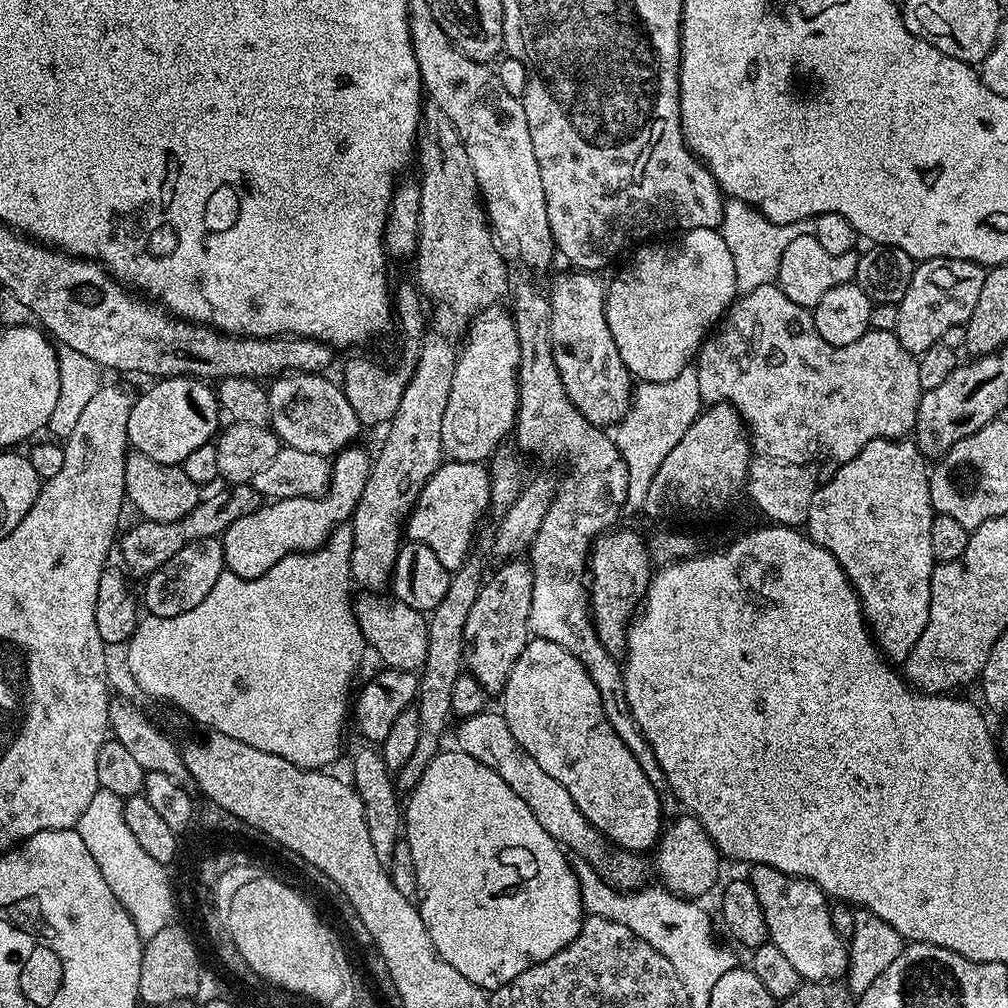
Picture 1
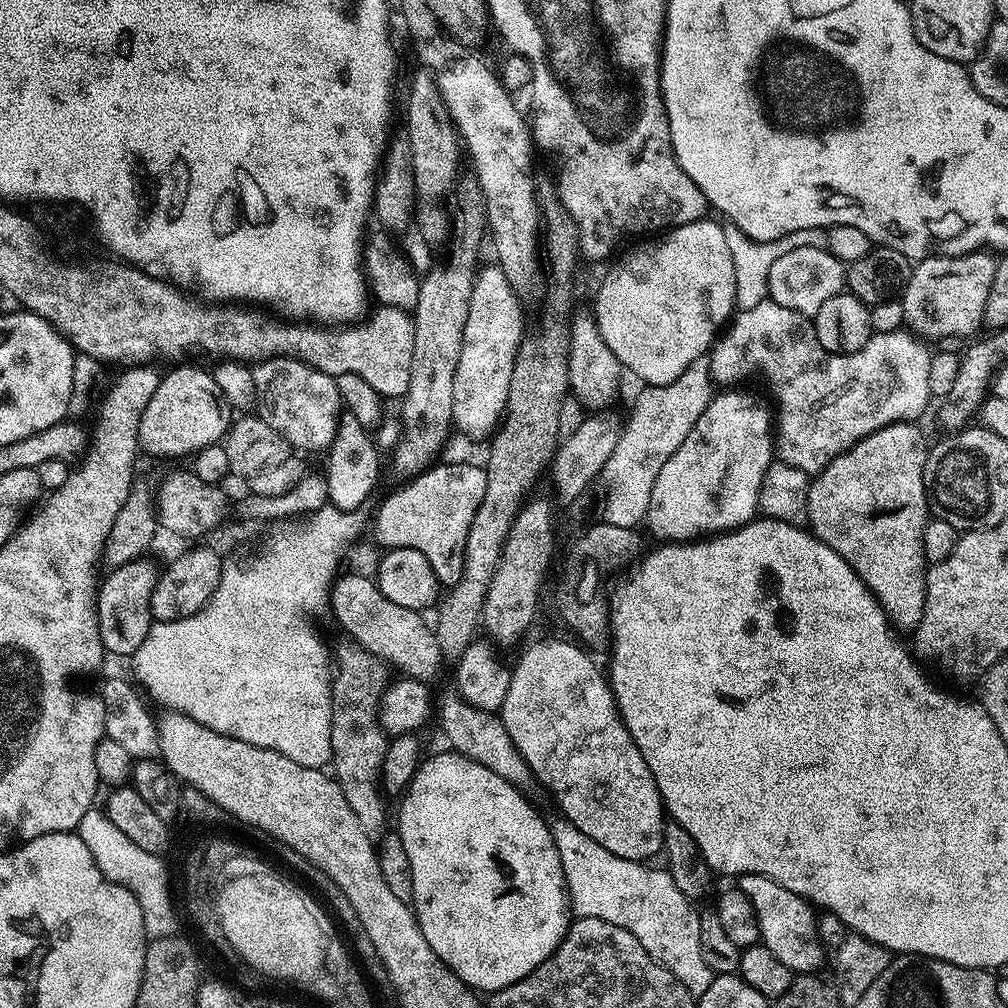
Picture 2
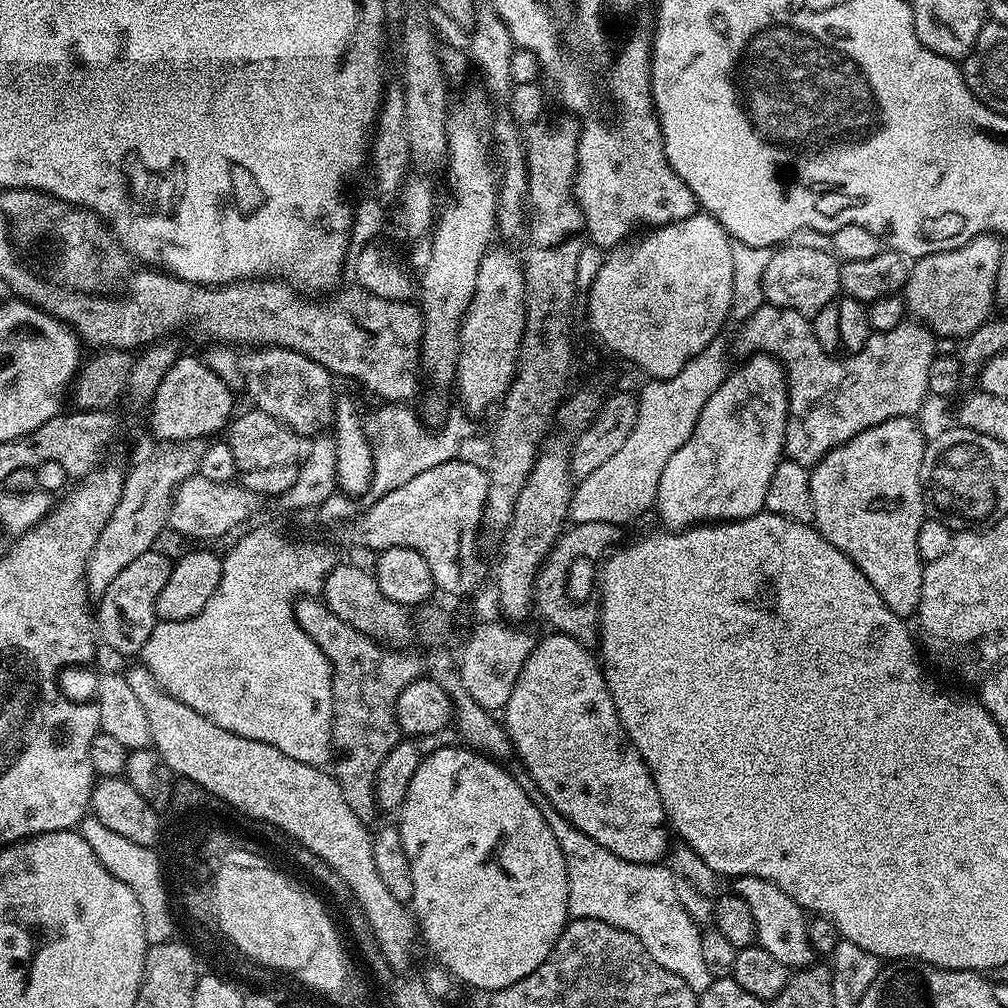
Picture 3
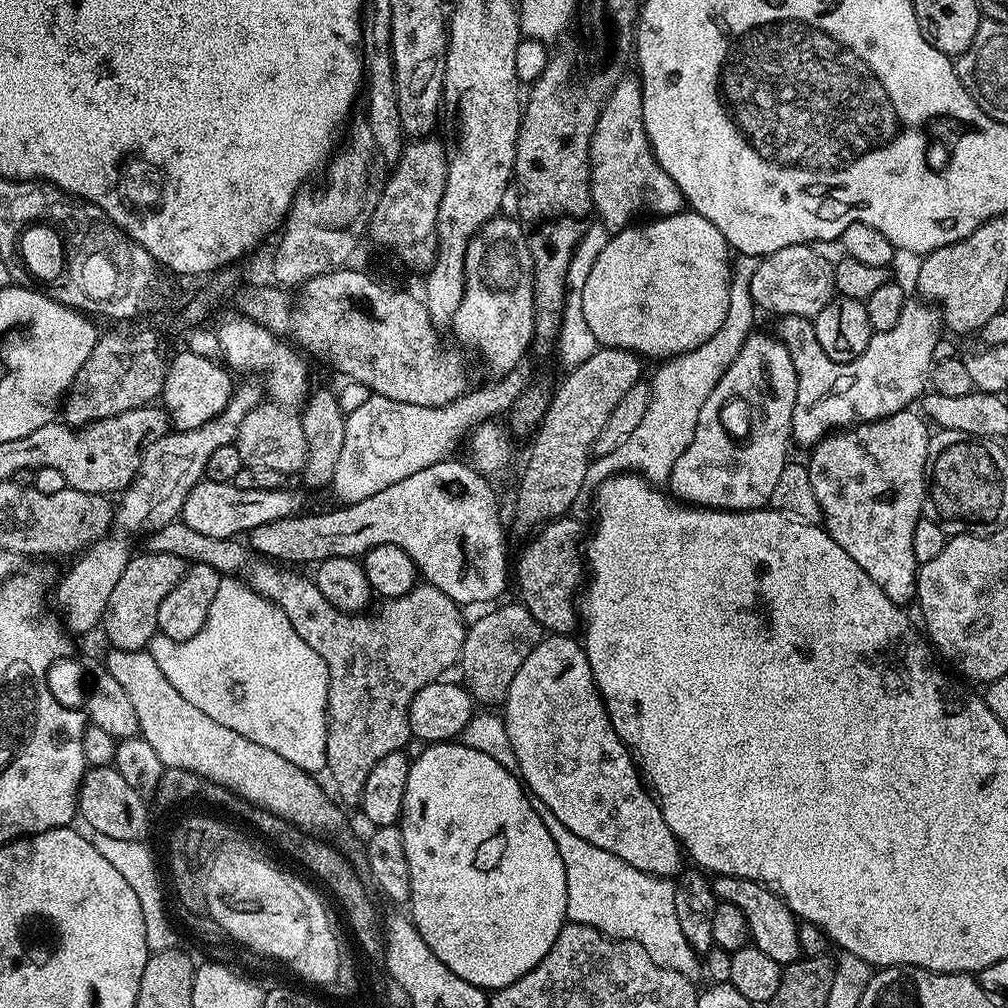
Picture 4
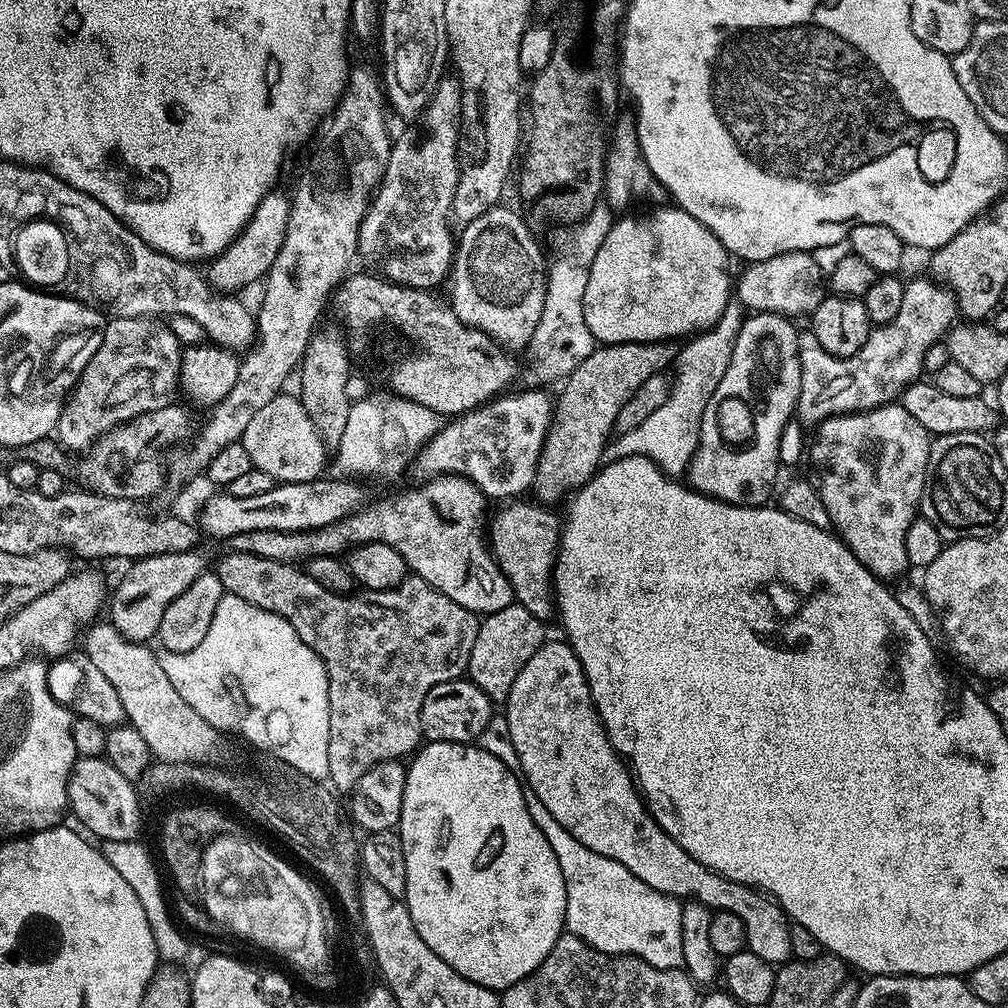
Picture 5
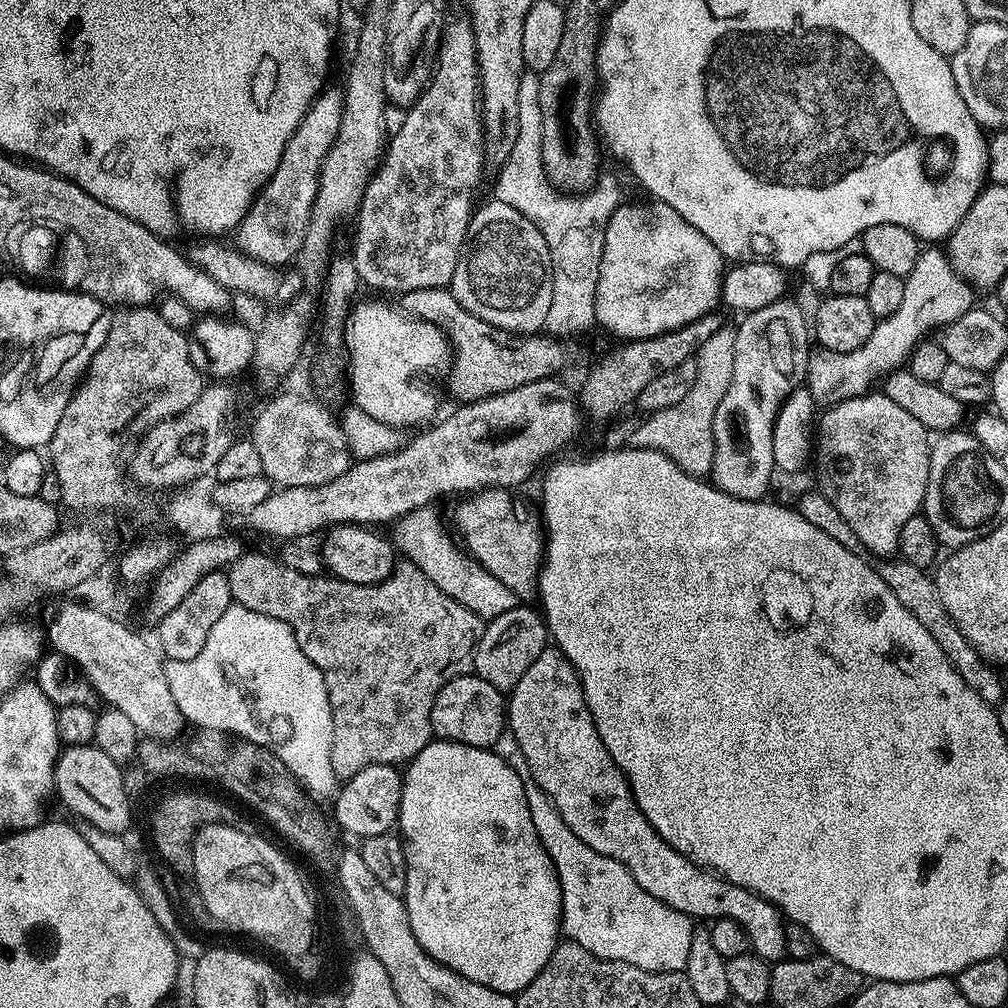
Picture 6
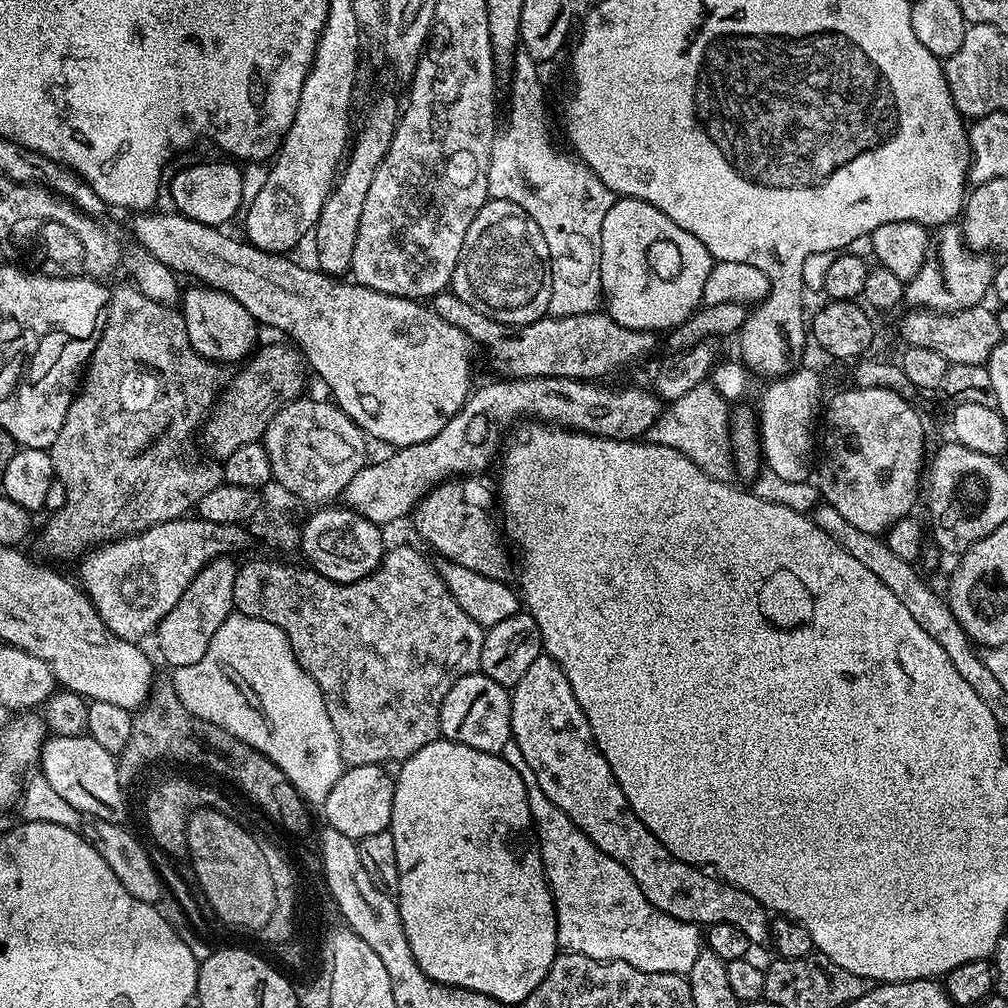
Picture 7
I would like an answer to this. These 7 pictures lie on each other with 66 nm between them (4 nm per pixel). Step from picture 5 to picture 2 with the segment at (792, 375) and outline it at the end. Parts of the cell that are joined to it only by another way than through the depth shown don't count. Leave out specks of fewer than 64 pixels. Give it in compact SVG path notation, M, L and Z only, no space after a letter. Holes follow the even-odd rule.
M726 390L724 394L717 393L711 403L708 404L706 410L699 416L698 422L694 424L686 439L678 450L674 452L666 460L665 465L658 472L657 478L654 480L654 487L650 492L650 506L647 507L645 516L645 525L648 524L649 530L657 540L669 543L687 543L703 536L710 536L725 531L732 531L740 528L742 524L751 523L757 515L759 509L759 496L761 483L764 481L764 475L768 471L769 465L774 458L774 438L772 435L772 420L767 412L752 397L740 392L742 390Z

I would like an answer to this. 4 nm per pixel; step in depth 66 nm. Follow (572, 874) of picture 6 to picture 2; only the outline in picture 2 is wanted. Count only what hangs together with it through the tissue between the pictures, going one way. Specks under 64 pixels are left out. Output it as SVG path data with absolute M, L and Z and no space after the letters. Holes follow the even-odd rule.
M557 818L551 821L552 837L556 839L558 858L562 858L562 870L568 887L568 902L571 911L577 917L602 918L602 922L614 922L622 930L630 930L638 942L649 952L662 967L668 968L693 998L699 998L710 986L714 969L704 957L704 948L700 945L700 916L696 913L693 902L687 895L674 890L672 876L663 867L648 868L647 863L639 860L623 860L610 854L594 838L586 838L569 820Z

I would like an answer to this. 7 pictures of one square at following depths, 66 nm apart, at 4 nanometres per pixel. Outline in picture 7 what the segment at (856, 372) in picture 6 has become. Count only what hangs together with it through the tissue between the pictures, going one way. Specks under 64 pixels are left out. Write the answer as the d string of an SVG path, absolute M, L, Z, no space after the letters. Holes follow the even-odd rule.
M959 223L941 224L928 237L926 258L922 270L907 281L904 299L913 309L926 308L933 312L961 312L973 308L989 295L992 287L994 264L982 252L973 252L964 243ZM912 303L912 304L911 304Z

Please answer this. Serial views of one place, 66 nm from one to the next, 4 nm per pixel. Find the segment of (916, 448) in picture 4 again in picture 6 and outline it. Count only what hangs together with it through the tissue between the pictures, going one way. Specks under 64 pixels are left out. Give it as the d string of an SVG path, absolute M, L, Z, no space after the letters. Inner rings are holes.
M872 390L863 396L846 398L842 402L825 407L823 411L819 413L818 423L814 428L814 466L816 464L815 487L822 494L826 494L826 498L830 498L830 502L834 502L834 506L838 506L842 518L846 518L846 522L850 522L850 530L854 530L854 534L858 534L861 549L867 550L867 548L869 548L869 550L876 555L876 558L892 558L897 555L896 547L898 546L898 534L902 530L902 526L909 518L917 516L924 507L926 482L930 474L931 453L932 444L930 443L930 433L928 429L922 426L922 422L918 422L918 418L914 418L914 414L909 414L907 410L902 410L902 406L897 406L895 402L890 402L890 398L886 398L883 391Z

